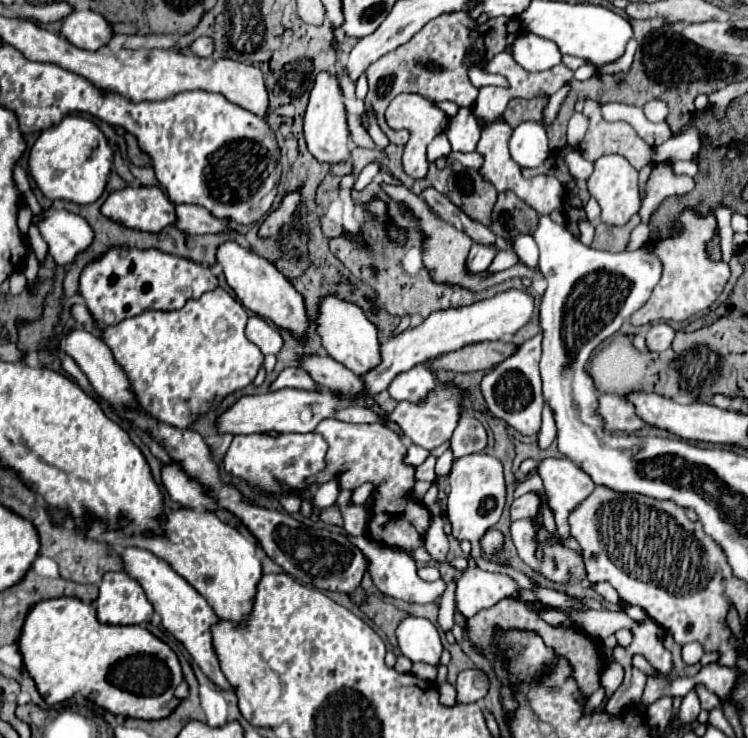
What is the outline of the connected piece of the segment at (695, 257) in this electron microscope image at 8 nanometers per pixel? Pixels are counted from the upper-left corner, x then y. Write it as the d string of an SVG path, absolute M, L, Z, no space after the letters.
M685 208L673 224L673 228L677 232L673 236L661 238L657 244L655 242L649 244L649 250L653 250L653 254L657 254L657 258L661 258L663 274L661 274L661 280L655 286L651 298L645 302L645 306L641 306L641 310L637 310L631 316L629 322L633 326L651 324L657 320L683 322L683 320L691 318L693 314L707 310L717 300L717 296L723 292L723 288L731 276L731 270L729 270L727 262L711 260L711 256L707 252L707 242L713 238L715 226L717 226L717 222L715 222L713 212L699 214L695 208Z

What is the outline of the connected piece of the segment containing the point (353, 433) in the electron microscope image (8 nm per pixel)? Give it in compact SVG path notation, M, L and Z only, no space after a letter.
M325 418L315 432L323 434L323 438L329 442L329 452L327 452L327 468L313 476L311 480L317 484L323 484L327 480L337 478L339 474L339 490L347 488L357 488L365 482L375 484L377 488L377 500L371 506L371 520L367 534L381 544L411 552L413 548L423 544L423 536L429 528L429 512L425 504L415 502L411 498L411 490L415 484L415 468L403 464L405 456L405 446L399 440L399 436L381 426L381 424L347 424L337 418Z

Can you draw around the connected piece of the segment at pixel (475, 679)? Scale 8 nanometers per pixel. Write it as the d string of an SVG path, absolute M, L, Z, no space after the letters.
M463 670L457 676L457 702L469 704L469 702L479 702L489 688L489 680L481 670Z

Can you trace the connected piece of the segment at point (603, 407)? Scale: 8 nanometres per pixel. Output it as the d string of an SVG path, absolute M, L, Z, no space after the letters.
M599 394L599 412L605 420L607 430L621 430L621 432L639 432L643 428L651 428L647 422L637 418L633 404L617 394Z

